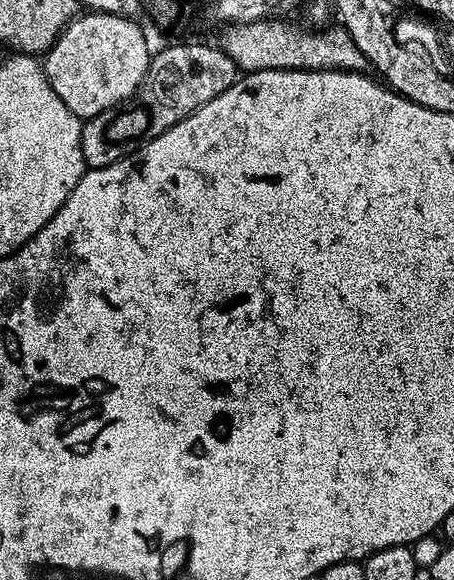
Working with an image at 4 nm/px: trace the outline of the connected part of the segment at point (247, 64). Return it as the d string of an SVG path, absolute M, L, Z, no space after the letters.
M286 18L257 20L247 24L228 24L221 29L222 37L216 44L232 58L232 62L243 73L260 70L340 70L341 72L366 72L368 65L356 42L341 26L330 26L325 30L313 27L301 28L289 24Z

